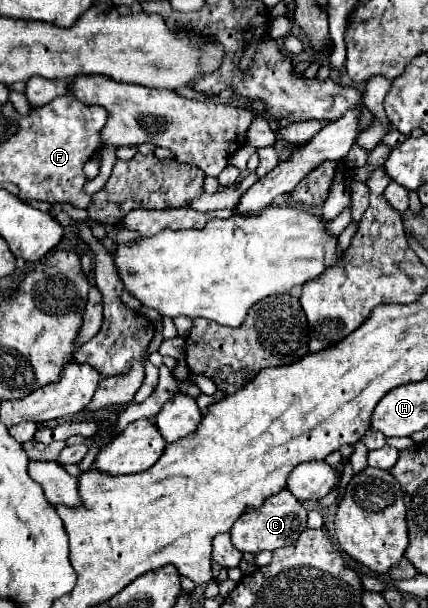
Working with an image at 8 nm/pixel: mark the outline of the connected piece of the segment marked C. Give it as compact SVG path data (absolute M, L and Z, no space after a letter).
M281 490L269 496L261 508L249 508L247 512L243 512L243 516L239 516L239 520L231 528L231 540L239 552L249 554L259 554L263 550L273 552L283 546L291 546L305 528L307 528L307 510L289 490Z

